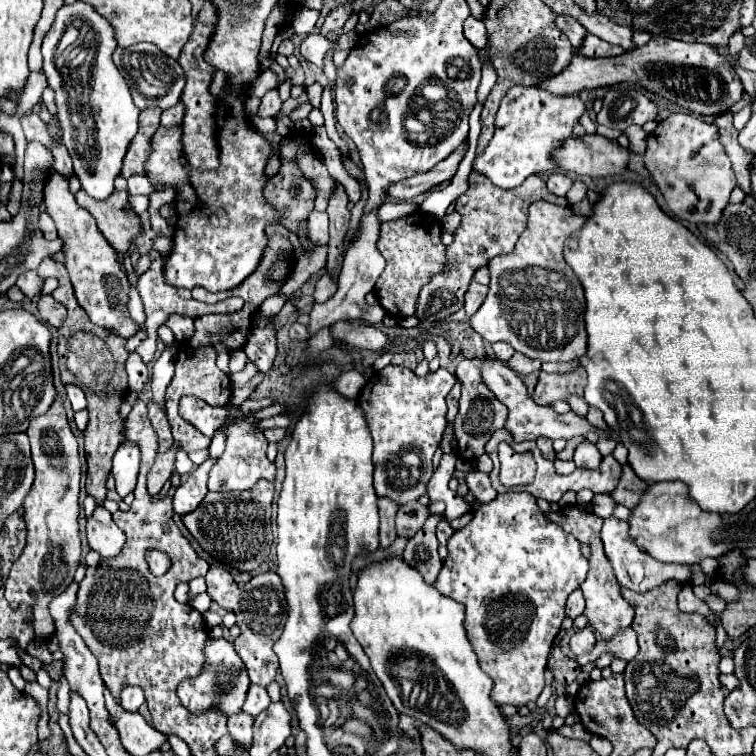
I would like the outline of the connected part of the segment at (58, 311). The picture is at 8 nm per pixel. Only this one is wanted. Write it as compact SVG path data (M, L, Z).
M43 294L39 300L39 314L47 324L51 324L55 328L59 328L67 318L65 308L59 302L55 302L53 296L47 296L47 294Z

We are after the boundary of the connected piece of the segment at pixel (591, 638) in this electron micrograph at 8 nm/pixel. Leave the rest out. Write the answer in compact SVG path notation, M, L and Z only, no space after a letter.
M589 628L579 630L579 632L575 632L575 634L571 636L569 646L571 646L571 650L573 650L575 656L587 654L587 652L591 652L593 646L595 646L595 634L593 634Z

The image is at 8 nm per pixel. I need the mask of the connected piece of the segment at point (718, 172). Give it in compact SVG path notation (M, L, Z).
M671 114L647 136L645 166L667 200L669 210L693 224L717 224L735 184L731 162L711 122L689 114Z

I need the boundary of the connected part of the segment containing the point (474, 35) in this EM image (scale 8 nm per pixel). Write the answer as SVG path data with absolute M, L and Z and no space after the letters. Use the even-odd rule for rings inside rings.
M469 16L465 20L465 38L475 46L475 48L483 48L487 44L487 30L485 24L473 16Z

